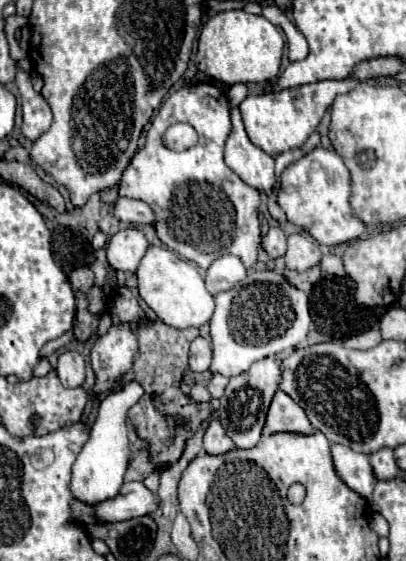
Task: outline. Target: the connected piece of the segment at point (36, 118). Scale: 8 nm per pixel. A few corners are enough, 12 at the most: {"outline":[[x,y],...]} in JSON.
{"outline":[[16,72],[22,94],[22,134],[38,140],[52,124],[52,110],[32,88],[28,72]]}

